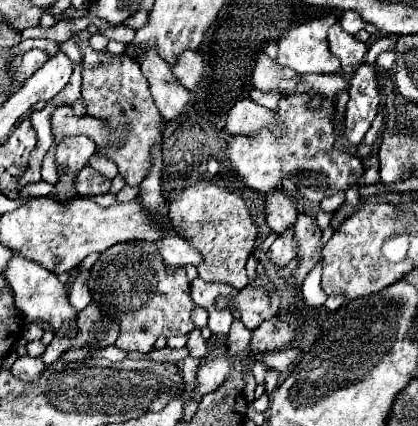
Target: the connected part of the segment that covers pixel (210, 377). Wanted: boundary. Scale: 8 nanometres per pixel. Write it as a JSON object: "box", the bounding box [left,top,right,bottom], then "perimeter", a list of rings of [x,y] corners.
{"box":[194,354,232,398],"perimeter":[[[220,354],[216,358],[204,358],[202,364],[198,366],[196,378],[198,378],[198,388],[194,390],[194,398],[202,398],[204,394],[216,390],[216,386],[220,386],[220,382],[224,382],[224,378],[228,378],[228,374],[232,372],[232,364],[226,358],[226,354]]]}

